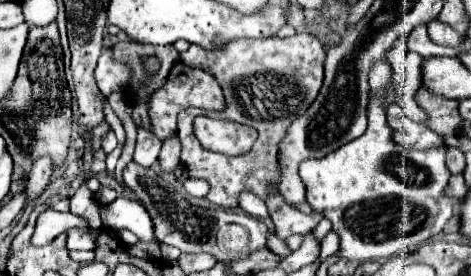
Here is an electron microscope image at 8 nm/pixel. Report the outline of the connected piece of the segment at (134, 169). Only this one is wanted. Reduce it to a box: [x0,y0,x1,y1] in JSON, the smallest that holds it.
[122,162,268,260]

